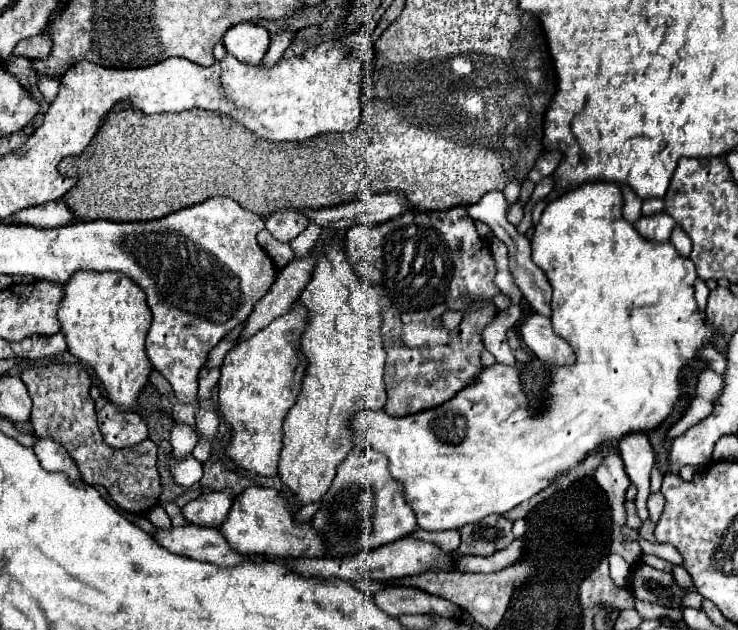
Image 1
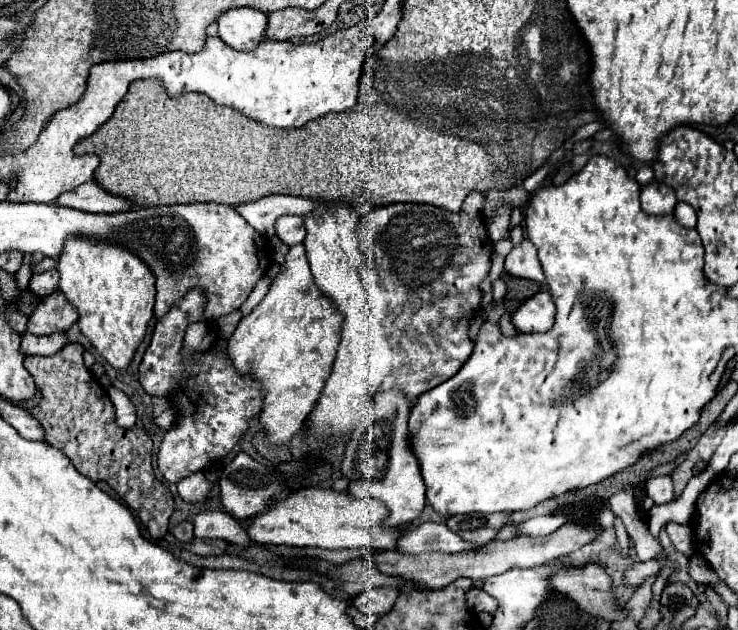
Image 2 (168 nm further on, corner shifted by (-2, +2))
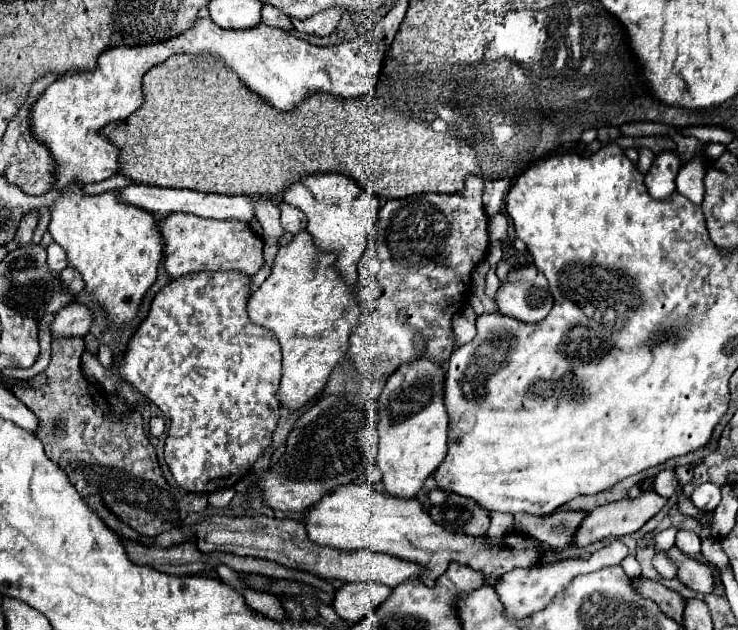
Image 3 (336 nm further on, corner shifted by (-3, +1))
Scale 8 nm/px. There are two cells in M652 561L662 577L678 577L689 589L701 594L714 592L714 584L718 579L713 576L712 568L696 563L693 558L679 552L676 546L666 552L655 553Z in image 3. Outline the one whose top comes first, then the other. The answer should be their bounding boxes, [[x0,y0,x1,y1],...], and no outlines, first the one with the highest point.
[[666,546,718,594],[653,552,678,579]]

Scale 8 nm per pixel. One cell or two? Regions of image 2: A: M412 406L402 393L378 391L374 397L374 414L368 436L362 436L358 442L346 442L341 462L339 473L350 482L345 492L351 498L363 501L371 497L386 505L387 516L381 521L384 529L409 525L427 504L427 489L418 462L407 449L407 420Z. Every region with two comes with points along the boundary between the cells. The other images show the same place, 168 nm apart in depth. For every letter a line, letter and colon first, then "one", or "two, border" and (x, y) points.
A: one

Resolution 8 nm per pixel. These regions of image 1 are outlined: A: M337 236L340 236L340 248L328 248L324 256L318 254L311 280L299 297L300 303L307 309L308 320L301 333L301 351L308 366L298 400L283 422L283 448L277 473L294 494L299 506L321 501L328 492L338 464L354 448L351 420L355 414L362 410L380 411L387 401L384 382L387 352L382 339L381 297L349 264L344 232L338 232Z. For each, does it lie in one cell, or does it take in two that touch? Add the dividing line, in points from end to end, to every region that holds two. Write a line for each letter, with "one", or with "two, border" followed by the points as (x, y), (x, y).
A: one

